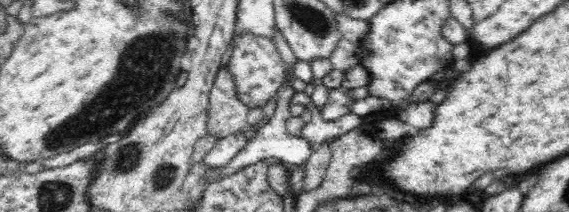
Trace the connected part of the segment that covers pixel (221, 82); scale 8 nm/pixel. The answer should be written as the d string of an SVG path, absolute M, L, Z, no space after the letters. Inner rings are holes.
M225 63L215 77L208 105L208 133L217 138L239 132L248 126L249 108L237 97L233 76Z

